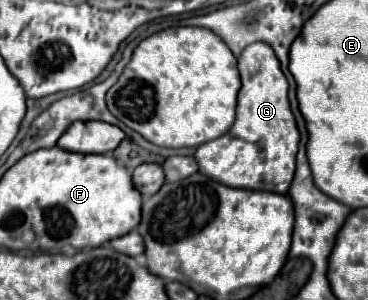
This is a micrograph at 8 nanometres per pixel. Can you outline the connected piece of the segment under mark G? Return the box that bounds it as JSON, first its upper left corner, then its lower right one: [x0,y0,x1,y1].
[195,42,299,194]

